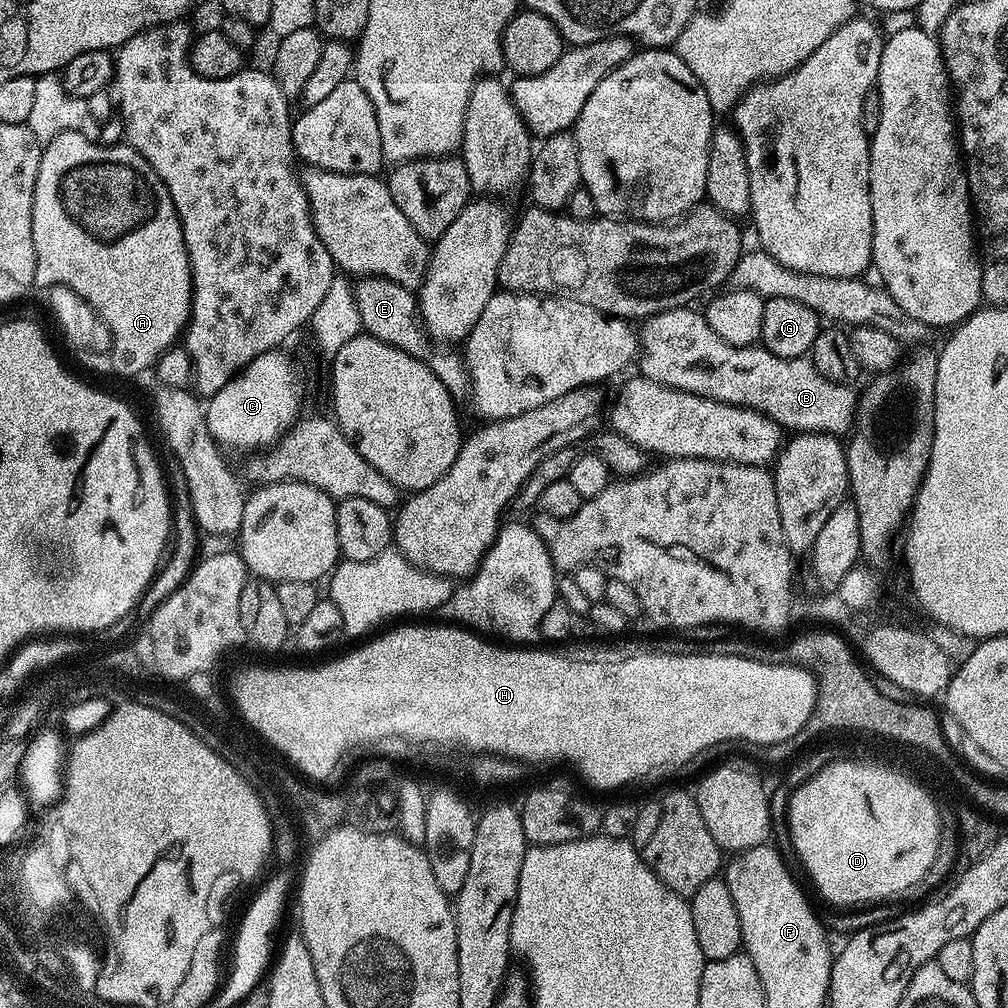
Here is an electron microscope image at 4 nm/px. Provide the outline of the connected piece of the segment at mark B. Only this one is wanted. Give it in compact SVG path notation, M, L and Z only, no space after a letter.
M692 306L667 308L639 325L639 375L695 396L753 408L778 422L781 428L793 428L791 431L796 434L826 432L840 438L851 429L858 399L855 387L822 378L808 358L778 358L769 348L750 344L736 348L714 334L703 311L694 309Z

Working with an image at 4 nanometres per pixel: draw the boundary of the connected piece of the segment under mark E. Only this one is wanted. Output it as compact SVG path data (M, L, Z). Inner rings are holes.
M363 277L353 289L358 302L358 315L362 318L362 329L367 335L378 338L414 358L423 360L428 369L446 386L446 390L453 398L467 397L470 392L468 371L464 365L463 355L448 346L437 346L429 341L424 322L420 319L420 308L417 297L411 289L401 284L390 282L380 277Z

